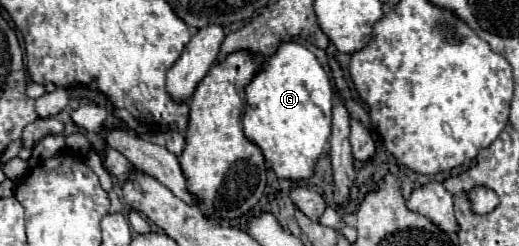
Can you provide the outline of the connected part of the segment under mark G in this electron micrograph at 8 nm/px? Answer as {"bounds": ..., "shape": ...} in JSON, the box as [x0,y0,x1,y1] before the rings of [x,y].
{"bounds":[244,41,332,179],"shape":[[[282,41],[246,85],[248,107],[244,113],[244,135],[260,147],[274,173],[284,179],[306,179],[330,137],[332,87],[312,51],[296,41]]]}

